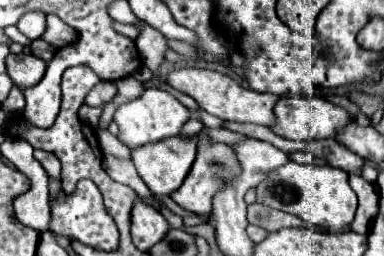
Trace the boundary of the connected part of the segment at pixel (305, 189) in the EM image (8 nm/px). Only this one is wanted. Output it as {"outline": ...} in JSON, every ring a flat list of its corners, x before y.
{"outline":[[289,161,287,165,267,173,267,177,257,185,257,203,297,215,313,227,323,227,331,233,339,233,345,231,353,221,357,205,355,191,349,187,347,177,347,173,331,165,299,165]]}

